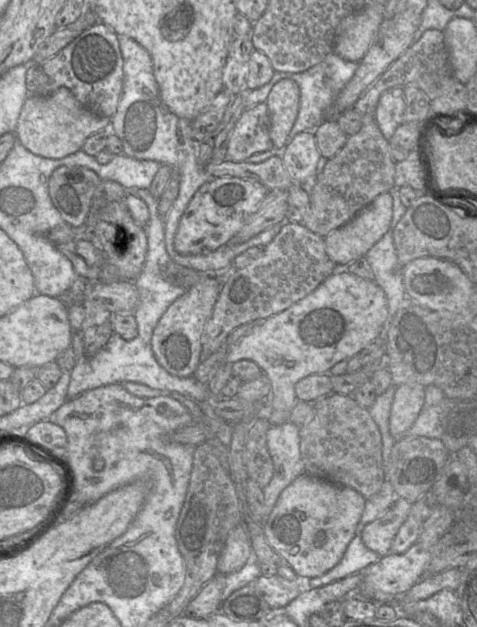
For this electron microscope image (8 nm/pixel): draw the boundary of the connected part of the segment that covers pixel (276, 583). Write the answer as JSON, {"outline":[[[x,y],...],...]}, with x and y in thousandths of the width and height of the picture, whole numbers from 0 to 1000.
{"outline":[[[547,917],[535,925],[535,931],[556,959],[574,974],[593,974],[612,957],[631,947],[621,927],[593,927],[579,917]]]}

